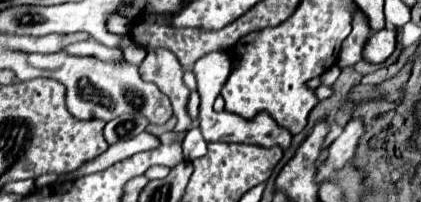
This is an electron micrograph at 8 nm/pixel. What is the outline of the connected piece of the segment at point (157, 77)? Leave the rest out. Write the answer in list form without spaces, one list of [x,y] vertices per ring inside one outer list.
[[[147,49],[147,57],[139,65],[139,75],[145,81],[155,83],[171,101],[177,125],[173,133],[183,135],[185,131],[199,127],[199,119],[191,119],[187,113],[189,89],[183,83],[183,67],[177,57],[167,49]]]

